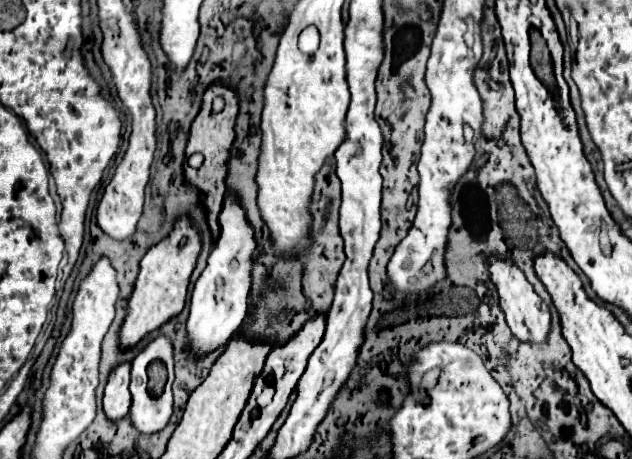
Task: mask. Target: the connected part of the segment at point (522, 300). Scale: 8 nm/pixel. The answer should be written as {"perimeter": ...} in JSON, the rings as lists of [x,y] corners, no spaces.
{"perimeter":[[[490,257],[490,279],[498,289],[500,307],[504,311],[504,315],[506,315],[506,323],[512,329],[514,337],[518,341],[522,341],[522,343],[534,343],[534,345],[546,343],[548,331],[550,331],[550,309],[534,293],[532,285],[526,281],[524,273],[516,265],[506,261],[504,257]]]}

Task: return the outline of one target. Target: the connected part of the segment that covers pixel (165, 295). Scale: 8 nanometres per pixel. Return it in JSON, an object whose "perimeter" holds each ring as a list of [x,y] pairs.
{"perimeter":[[[182,217],[176,221],[172,233],[160,243],[152,245],[140,261],[140,275],[134,283],[132,295],[126,305],[126,317],[118,331],[118,347],[130,349],[138,345],[148,333],[160,329],[164,323],[172,321],[182,309],[186,301],[186,289],[196,265],[196,257],[200,253],[200,235],[194,225]]]}

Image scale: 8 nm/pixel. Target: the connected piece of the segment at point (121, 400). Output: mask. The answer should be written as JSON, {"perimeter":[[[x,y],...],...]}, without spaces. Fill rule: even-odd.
{"perimeter":[[[130,363],[116,367],[104,389],[104,413],[108,421],[118,421],[128,415],[130,409]]]}

